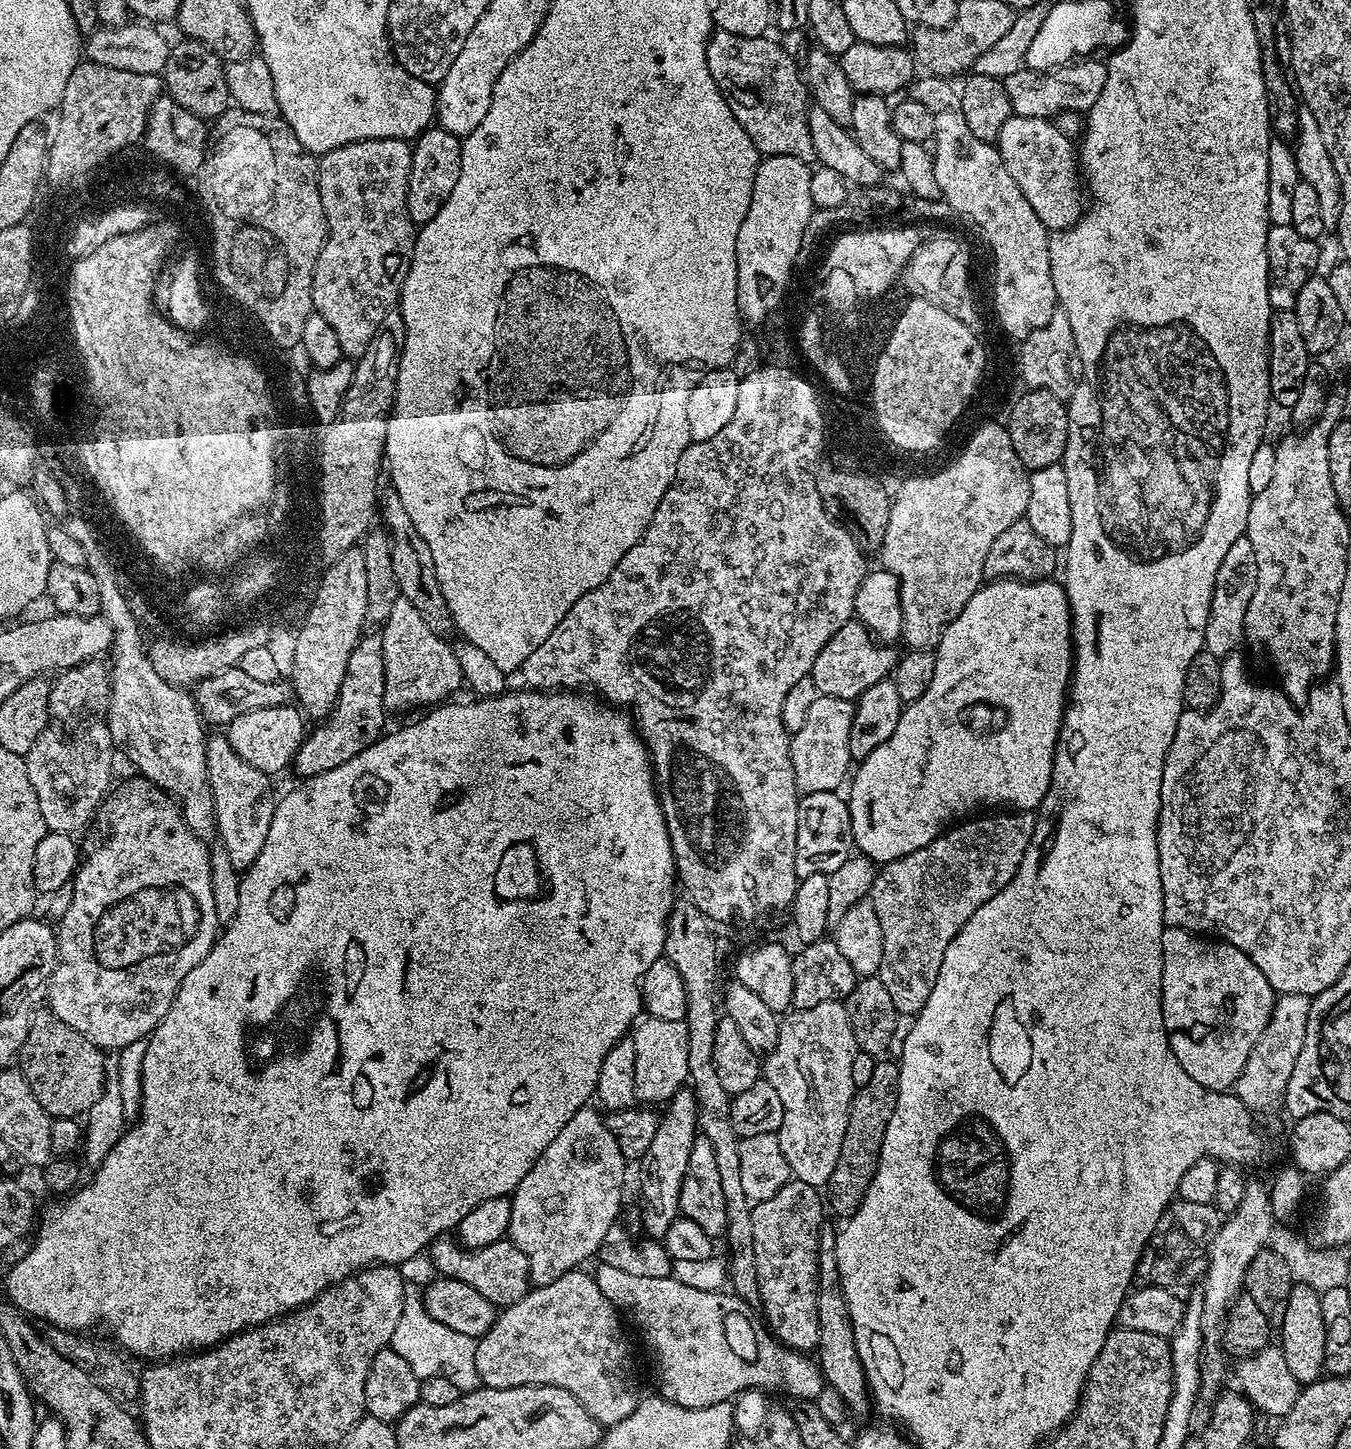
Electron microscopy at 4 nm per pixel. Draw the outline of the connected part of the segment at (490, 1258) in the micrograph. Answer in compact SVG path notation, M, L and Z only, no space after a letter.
M451 1235L437 1236L430 1245L432 1264L437 1268L441 1277L466 1282L466 1286L474 1286L482 1298L486 1298L497 1306L507 1306L518 1302L530 1290L528 1278L528 1259L518 1246L505 1238L490 1246L481 1248L466 1248L459 1239Z

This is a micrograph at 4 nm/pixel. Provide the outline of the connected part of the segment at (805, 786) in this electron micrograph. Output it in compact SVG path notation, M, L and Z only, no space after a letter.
M819 695L802 730L791 733L792 765L796 786L801 793L834 792L849 775L848 764L853 763L850 754L850 726L856 713L856 705L846 698L830 698Z

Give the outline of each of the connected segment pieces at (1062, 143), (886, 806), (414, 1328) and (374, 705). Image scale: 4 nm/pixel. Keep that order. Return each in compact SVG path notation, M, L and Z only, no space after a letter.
M1013 114L1010 118L1006 118L1006 122L1002 122L1002 128L994 143L1000 152L1006 170L1010 170L1010 178L1014 178L1014 182L1018 182L1018 190L1022 190L1026 202L1030 202L1030 210L1034 210L1034 214L1038 214L1038 222L1047 226L1049 233L1061 232L1063 228L1068 228L1071 224L1080 221L1082 188L1078 183L1078 158L1073 141L1072 144L1068 141L1067 134L1056 125L1056 122L1042 116Z
M1011 578L989 581L972 595L970 602L966 602L962 614L958 614L958 618L954 618L954 622L946 626L934 649L934 678L930 678L926 694L922 694L922 698L918 698L901 711L898 726L894 726L894 734L890 734L890 738L882 742L878 750L859 761L857 768L860 769L857 770L856 777L855 772L851 777L852 789L846 792L846 799L852 823L852 843L859 855L867 856L877 866L883 866L906 854L914 854L914 850L922 850L922 846L926 846L935 836L939 836L957 818L975 813L972 811L983 804L1004 804L1000 806L1008 810L1039 809L1042 798L1046 798L1046 790L1050 786L1056 738L1060 733L1060 723L1064 721L1066 693L1072 678L1072 617L1068 615L1068 599L1063 587L1059 581L1054 581L1052 578L1035 582Z
M412 1282L405 1283L402 1318L398 1318L398 1327L394 1329L391 1348L402 1354L402 1358L406 1358L406 1362L410 1362L412 1368L428 1368L424 1370L445 1376L450 1382L454 1382L454 1386L460 1388L461 1393L481 1387L474 1362L476 1340L466 1334L458 1334L458 1330L450 1330L450 1326L442 1326L442 1322L434 1322L434 1318L430 1318L430 1314L424 1309L421 1296L419 1287L416 1289Z
M365 643L362 650L350 654L350 662L346 666L346 678L342 680L342 690L338 694L336 704L331 712L319 721L316 729L309 731L304 737L294 761L297 777L317 776L326 770L334 770L334 766L342 766L342 762L350 762L366 746L385 735L384 695L386 694L386 670L380 655L379 643Z

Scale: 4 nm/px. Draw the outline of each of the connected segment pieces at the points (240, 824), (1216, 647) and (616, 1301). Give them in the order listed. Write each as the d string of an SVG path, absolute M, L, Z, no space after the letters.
M211 735L206 742L207 776L213 794L216 834L228 850L232 866L245 872L258 854L270 832L277 797L271 775L250 766L229 744L225 735Z
M1242 535L1236 539L1234 546L1230 546L1230 550L1226 550L1226 558L1222 558L1222 566L1218 566L1214 594L1210 602L1210 614L1206 618L1204 651L1223 658L1233 655L1239 649L1236 647L1245 643L1244 619L1246 610L1250 606L1250 598L1254 598L1255 589L1254 546L1250 546L1247 535Z
M597 1263L595 1267L594 1275L603 1296L621 1313L627 1316L628 1312L629 1318L636 1323L636 1328L640 1331L640 1336L644 1339L644 1344L648 1347L648 1352L652 1355L653 1362L656 1363L656 1380L660 1383L658 1392L665 1400L674 1402L683 1408L701 1408L702 1406L714 1406L723 1400L731 1401L748 1389L769 1390L768 1388L777 1388L778 1391L785 1392L788 1396L793 1396L793 1401L812 1402L817 1399L820 1392L825 1391L826 1385L823 1376L820 1375L817 1361L809 1358L805 1353L795 1352L793 1348L788 1348L785 1344L781 1344L766 1327L765 1321L758 1315L757 1309L753 1305L747 1304L745 1300L740 1299L739 1296L733 1294L731 1291L707 1292L706 1290L698 1290L691 1286L683 1285L682 1282L673 1279L671 1275L635 1276L634 1274L626 1274L626 1270L617 1270L614 1266L606 1266L601 1263Z

